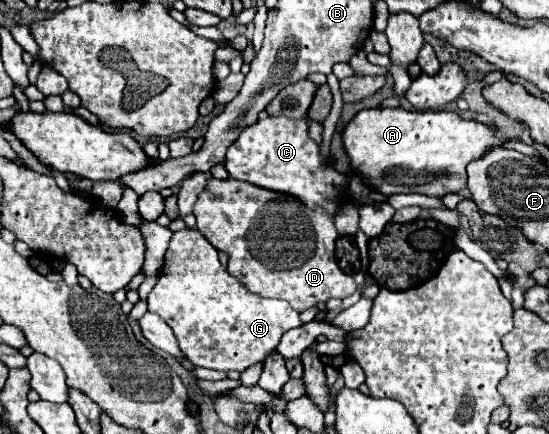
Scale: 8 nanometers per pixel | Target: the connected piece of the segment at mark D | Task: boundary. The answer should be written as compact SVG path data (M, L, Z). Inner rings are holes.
M211 177L193 207L193 215L197 217L197 231L207 237L217 251L229 255L229 273L259 297L289 301L291 307L301 313L313 307L321 309L329 299L345 299L357 291L353 277L343 273L335 261L335 241L339 233L333 223L335 219L329 217L325 209L309 209L295 197L285 197L285 193L273 193L271 189L261 189L245 181L233 181L231 177L223 181Z

